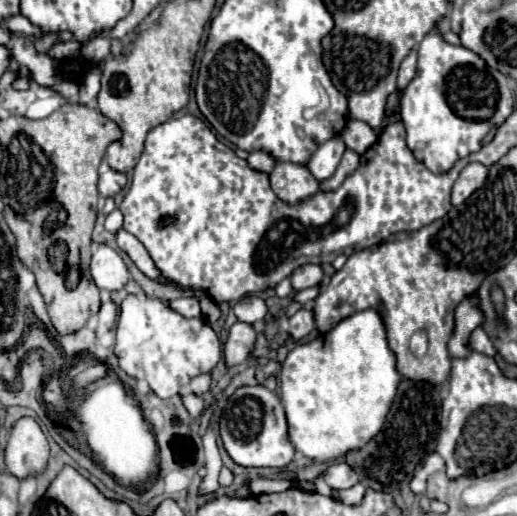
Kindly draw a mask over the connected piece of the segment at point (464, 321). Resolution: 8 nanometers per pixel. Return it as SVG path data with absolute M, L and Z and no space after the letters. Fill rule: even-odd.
M464 299L458 307L456 307L456 327L452 333L452 339L448 343L450 355L452 357L462 357L464 345L470 337L470 333L480 327L484 323L484 313L480 309L480 301L474 299Z

